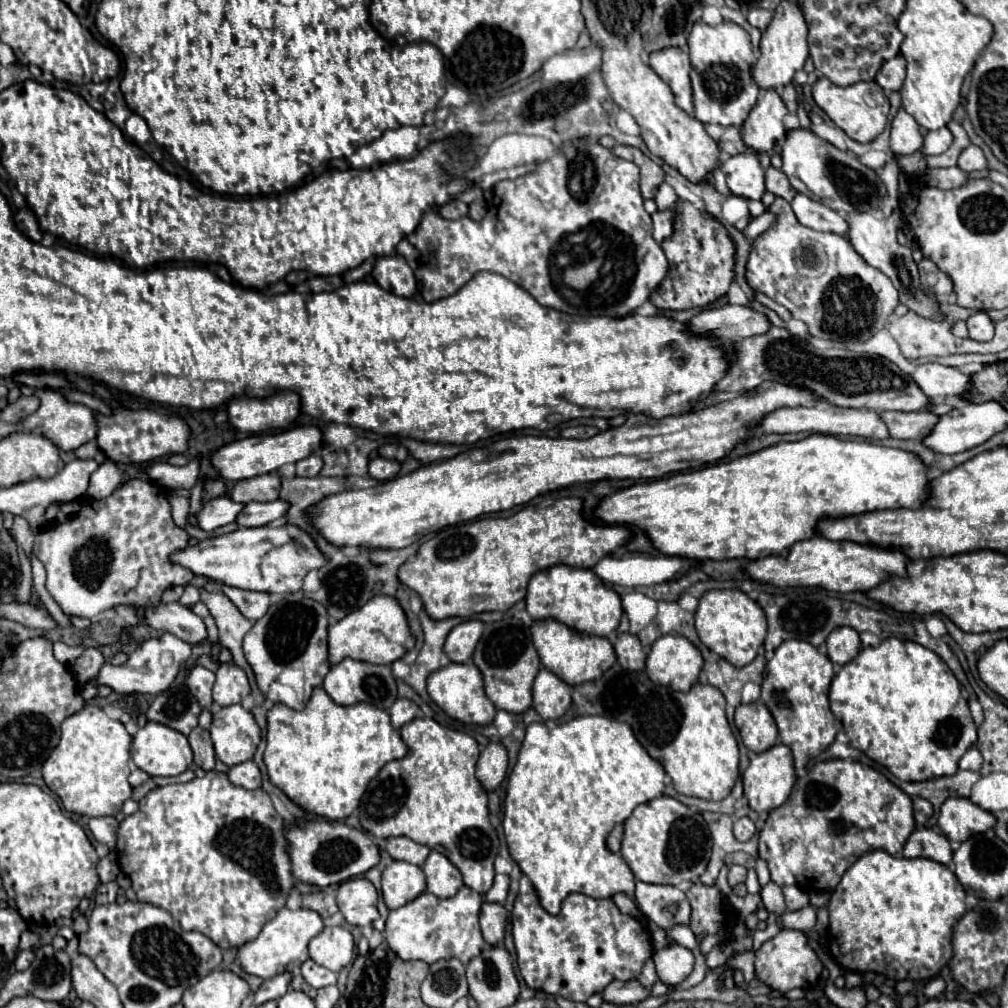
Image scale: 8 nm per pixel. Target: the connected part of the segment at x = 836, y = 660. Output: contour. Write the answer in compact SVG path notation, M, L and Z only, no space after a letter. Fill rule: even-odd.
M841 626L833 630L827 638L827 656L831 658L833 664L839 666L849 662L849 658L853 658L853 654L857 654L859 648L861 648L859 632L853 630L851 626Z

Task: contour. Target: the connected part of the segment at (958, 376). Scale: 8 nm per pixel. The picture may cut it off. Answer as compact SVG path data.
M921 364L917 366L913 380L921 386L921 390L929 396L965 396L971 388L971 376L959 372L957 368L941 366L941 364Z

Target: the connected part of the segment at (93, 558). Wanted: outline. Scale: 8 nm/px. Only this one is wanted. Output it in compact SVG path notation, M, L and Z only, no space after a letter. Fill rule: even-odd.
M141 478L127 480L111 496L85 504L77 514L69 516L65 522L39 532L37 538L23 516L15 516L15 524L11 532L29 558L35 554L43 562L47 570L49 594L55 598L55 602L61 606L65 614L73 614L73 616L93 618L99 612L119 604L153 608L161 604L161 596L167 588L177 584L189 584L195 576L189 568L183 568L169 560L173 552L185 548L185 532L177 528L171 518L171 504L167 500L165 490L151 480L141 480Z

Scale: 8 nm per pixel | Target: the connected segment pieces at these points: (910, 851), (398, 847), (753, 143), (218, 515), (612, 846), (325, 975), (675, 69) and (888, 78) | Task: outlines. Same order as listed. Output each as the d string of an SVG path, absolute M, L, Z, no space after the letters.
M917 828L907 838L903 852L905 858L931 858L939 864L949 864L953 856L951 842L942 833L933 828Z
M391 836L385 842L387 842L385 850L391 854L393 860L405 860L405 862L417 864L417 866L423 866L427 854L431 852L427 846L421 846L405 836Z
M763 90L741 130L745 144L755 150L771 150L773 142L785 136L785 128L783 128L785 114L787 114L787 106L779 96L779 92Z
M229 496L213 498L213 502L205 502L201 512L197 514L199 528L205 532L217 530L229 522L235 522L241 510L243 510L243 504L233 502Z
M617 824L617 826L611 830L609 838L607 838L607 848L609 848L613 854L617 854L617 852L619 852L621 836L623 836L623 824Z
M313 960L303 962L301 972L303 972L305 982L311 984L313 988L323 988L323 986L329 986L329 984L337 984L337 974L319 966L319 964L315 964Z
M677 48L661 50L661 52L649 56L649 66L663 82L669 84L669 88L675 94L675 104L681 110L685 110L687 114L693 114L689 54L685 54L683 50L677 50Z
M901 54L887 60L875 76L875 82L883 90L899 90L903 80L905 80L905 58Z

